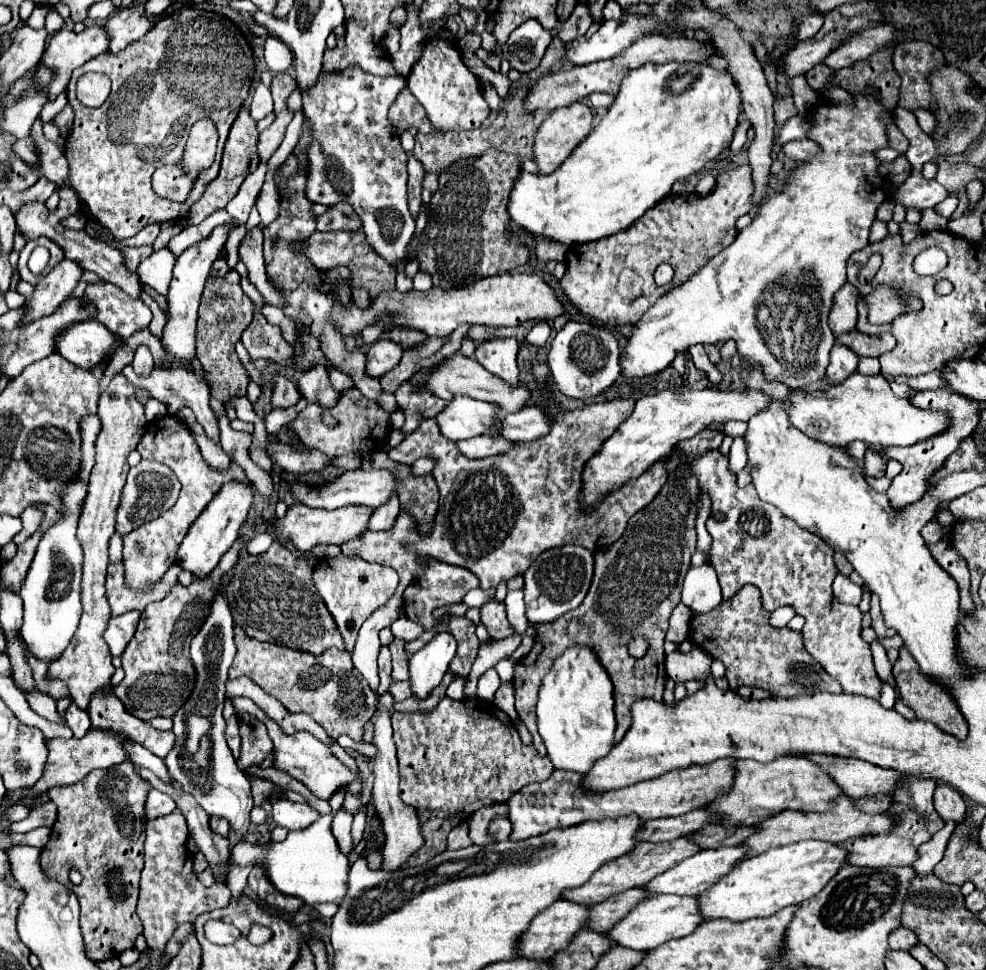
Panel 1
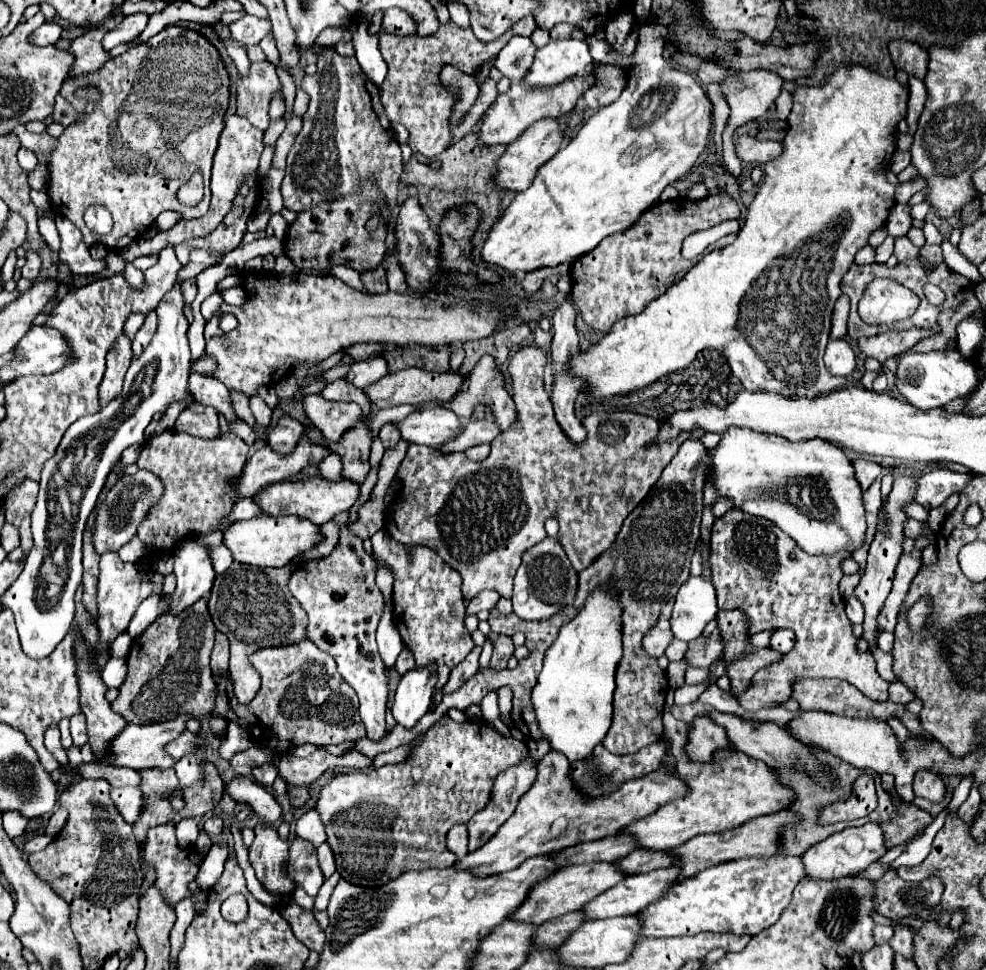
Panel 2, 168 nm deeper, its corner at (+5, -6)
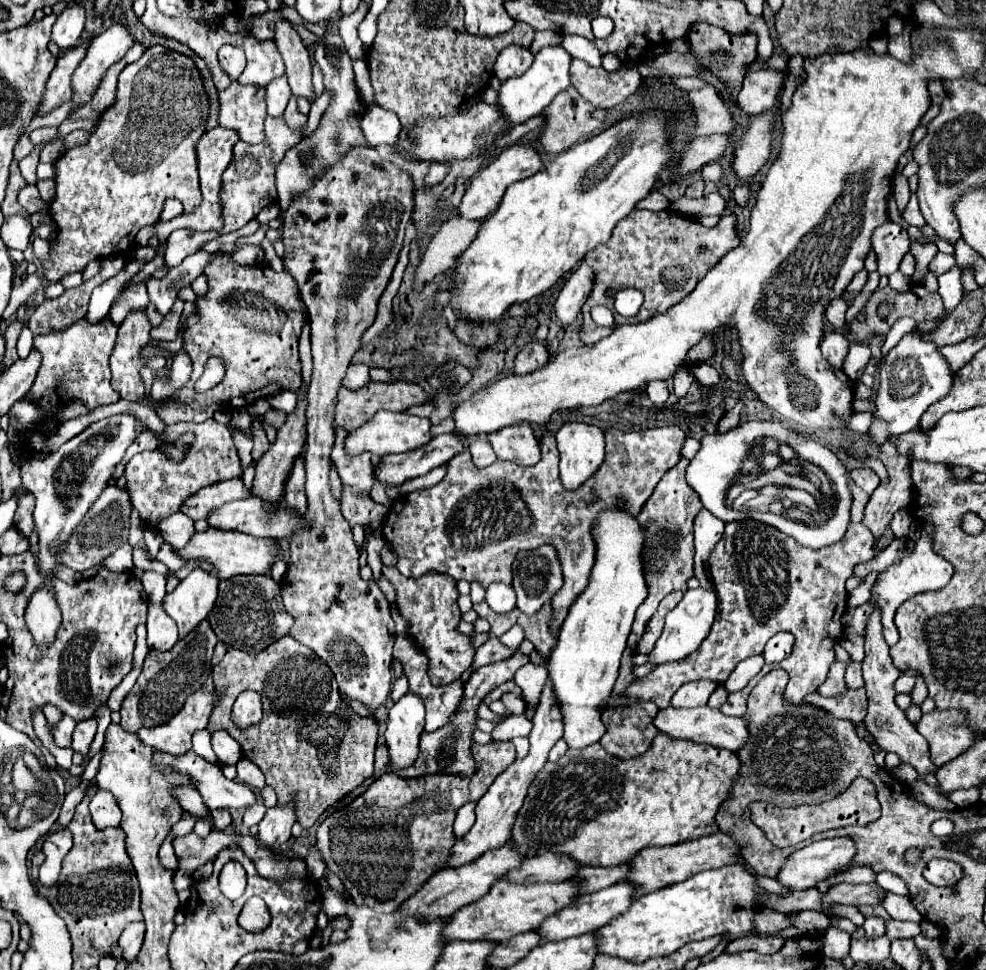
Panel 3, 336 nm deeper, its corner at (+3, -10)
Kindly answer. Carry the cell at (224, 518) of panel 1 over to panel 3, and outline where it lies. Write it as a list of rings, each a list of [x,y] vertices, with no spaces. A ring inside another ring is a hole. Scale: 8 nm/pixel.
[[[195,567],[175,591],[165,595],[163,609],[177,623],[179,635],[187,635],[201,619],[207,619],[217,599],[217,581],[215,575]]]

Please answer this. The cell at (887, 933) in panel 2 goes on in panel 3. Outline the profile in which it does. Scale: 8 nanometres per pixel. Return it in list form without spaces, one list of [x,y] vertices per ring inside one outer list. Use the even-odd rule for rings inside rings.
[[[867,917],[865,919],[865,935],[869,939],[879,939],[887,933],[885,929],[885,921],[881,917]]]

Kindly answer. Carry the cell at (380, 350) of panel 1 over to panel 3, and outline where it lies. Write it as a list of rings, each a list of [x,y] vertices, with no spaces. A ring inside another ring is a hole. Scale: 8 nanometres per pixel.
[[[365,363],[349,365],[349,371],[347,371],[345,379],[343,379],[343,385],[345,385],[347,389],[351,389],[351,391],[357,391],[357,389],[365,387],[365,385],[371,381],[371,377],[369,377],[369,369],[371,369],[371,367],[365,365]]]

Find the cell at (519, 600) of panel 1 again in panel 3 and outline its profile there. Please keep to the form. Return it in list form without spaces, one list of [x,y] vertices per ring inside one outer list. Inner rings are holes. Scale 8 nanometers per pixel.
[[[493,583],[493,585],[487,587],[485,601],[489,603],[489,607],[495,613],[507,613],[507,611],[511,611],[515,607],[515,591],[509,585]]]

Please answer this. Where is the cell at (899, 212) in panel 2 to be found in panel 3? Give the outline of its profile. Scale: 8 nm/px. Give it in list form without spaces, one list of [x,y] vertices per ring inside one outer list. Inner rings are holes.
[[[885,223],[873,233],[873,249],[879,259],[879,275],[891,275],[899,269],[903,255],[909,251],[909,235],[907,229],[899,223]]]

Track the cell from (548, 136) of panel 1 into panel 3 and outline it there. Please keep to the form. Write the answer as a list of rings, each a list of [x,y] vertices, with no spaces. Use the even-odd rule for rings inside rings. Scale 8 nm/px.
[[[517,143],[517,145],[503,149],[501,155],[497,155],[497,159],[489,167],[485,167],[477,177],[471,179],[471,183],[469,183],[461,203],[457,207],[461,217],[465,217],[465,219],[485,219],[491,211],[495,211],[499,207],[499,203],[501,203],[509,185],[513,185],[515,181],[521,181],[525,177],[531,177],[541,169],[543,169],[543,159],[531,143]]]

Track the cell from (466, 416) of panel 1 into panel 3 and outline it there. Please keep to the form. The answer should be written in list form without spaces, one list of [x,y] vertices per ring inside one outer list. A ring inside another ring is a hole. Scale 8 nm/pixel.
[[[379,411],[369,423],[365,423],[359,429],[349,431],[345,439],[345,451],[349,455],[359,455],[363,451],[377,453],[377,455],[387,455],[387,453],[405,453],[413,451],[417,447],[423,447],[433,439],[431,435],[433,423],[427,417],[415,417],[409,413],[391,413],[391,411]]]

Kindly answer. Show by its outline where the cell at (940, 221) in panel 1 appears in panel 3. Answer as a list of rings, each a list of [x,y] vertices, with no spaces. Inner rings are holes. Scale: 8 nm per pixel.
[[[937,253],[937,255],[933,257],[933,261],[929,263],[929,269],[931,269],[931,271],[935,271],[937,275],[941,275],[941,273],[945,273],[947,269],[951,269],[953,265],[955,265],[955,257],[953,257],[953,255]]]

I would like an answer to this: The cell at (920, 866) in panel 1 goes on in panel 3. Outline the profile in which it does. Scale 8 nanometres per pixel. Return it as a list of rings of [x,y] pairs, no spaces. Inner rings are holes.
[[[757,875],[757,882],[761,887],[763,887],[766,891],[781,895],[786,895],[792,892],[791,889],[786,888],[782,884],[780,884],[777,879],[771,879],[768,877],[763,877],[761,875]]]

